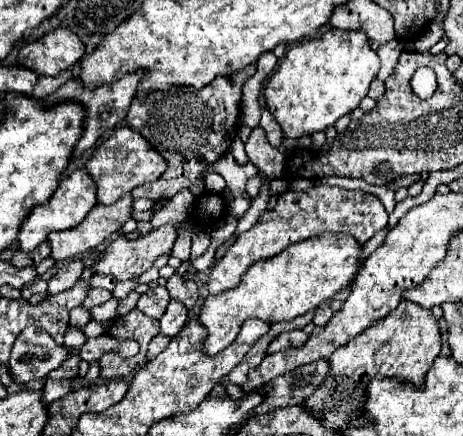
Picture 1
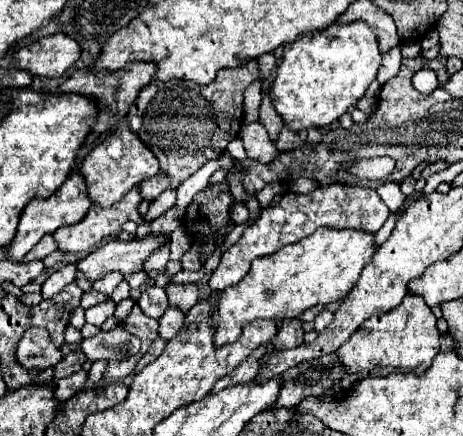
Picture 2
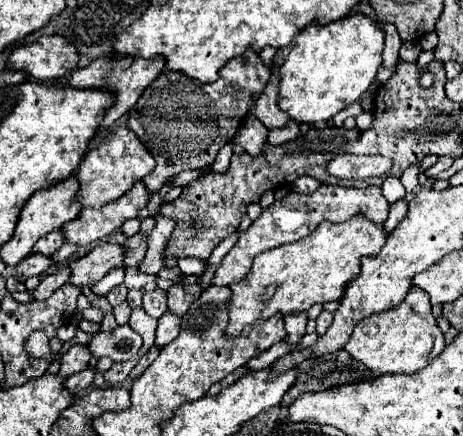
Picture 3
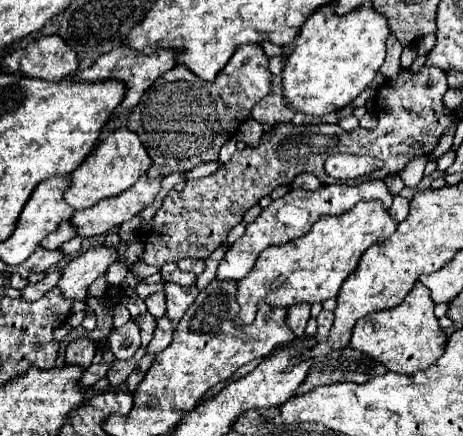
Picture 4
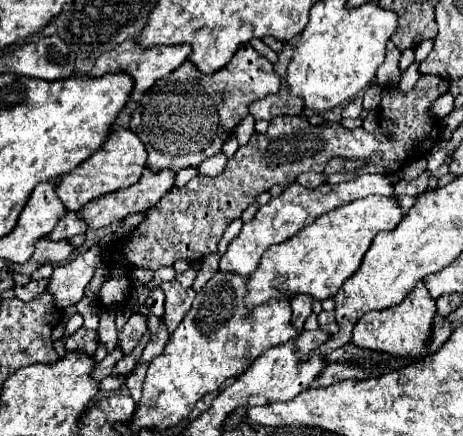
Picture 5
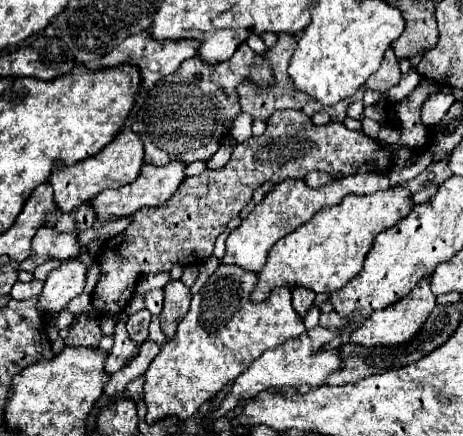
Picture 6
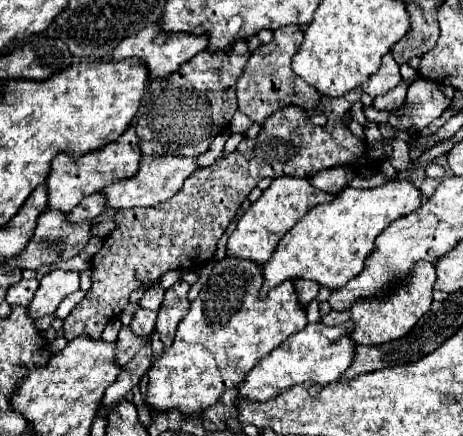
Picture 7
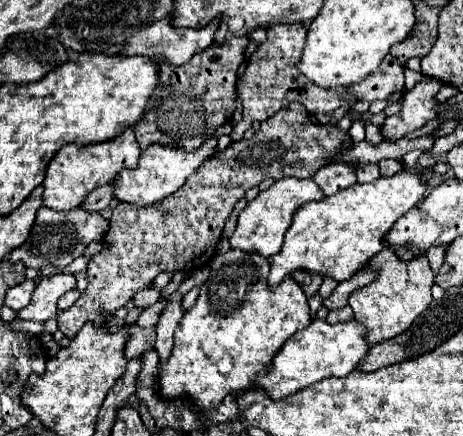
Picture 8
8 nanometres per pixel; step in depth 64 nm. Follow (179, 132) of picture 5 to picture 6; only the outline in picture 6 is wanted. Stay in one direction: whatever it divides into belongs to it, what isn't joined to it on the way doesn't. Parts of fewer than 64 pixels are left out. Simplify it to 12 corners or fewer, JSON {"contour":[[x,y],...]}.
{"contour":[[246,42],[188,58],[142,92],[130,128],[144,162],[212,158],[242,82],[274,84]]}

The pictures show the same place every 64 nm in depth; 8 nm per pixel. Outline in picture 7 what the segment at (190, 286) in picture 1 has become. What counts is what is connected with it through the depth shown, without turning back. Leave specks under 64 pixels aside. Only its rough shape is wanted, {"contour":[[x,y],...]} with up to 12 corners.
{"contour":[[178,280],[166,290],[156,330],[164,348],[190,308],[190,284]]}

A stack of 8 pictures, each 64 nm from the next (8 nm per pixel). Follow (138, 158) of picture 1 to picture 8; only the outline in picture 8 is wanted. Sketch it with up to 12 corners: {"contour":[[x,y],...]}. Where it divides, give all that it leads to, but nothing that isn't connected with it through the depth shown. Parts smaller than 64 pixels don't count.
{"contour":[[132,128],[104,144],[56,152],[44,206],[72,210],[142,150]]}

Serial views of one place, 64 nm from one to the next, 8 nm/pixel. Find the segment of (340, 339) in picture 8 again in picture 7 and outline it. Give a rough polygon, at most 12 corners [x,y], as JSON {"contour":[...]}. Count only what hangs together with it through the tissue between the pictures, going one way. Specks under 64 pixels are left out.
{"contour":[[308,324],[238,386],[272,400],[294,384],[324,386],[352,364],[352,330]]}

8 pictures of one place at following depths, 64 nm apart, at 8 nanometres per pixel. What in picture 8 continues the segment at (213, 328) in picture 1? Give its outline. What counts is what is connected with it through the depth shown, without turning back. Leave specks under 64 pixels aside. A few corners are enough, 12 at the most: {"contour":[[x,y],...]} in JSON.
{"contour":[[412,172],[304,204],[270,256],[294,270],[352,278],[392,224],[424,200]]}

